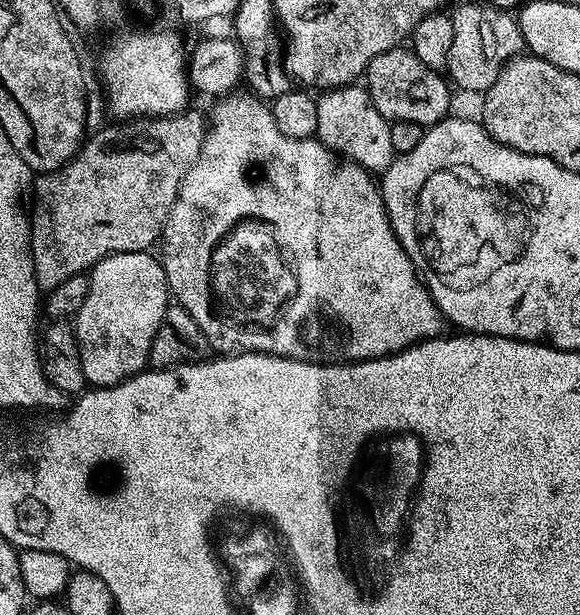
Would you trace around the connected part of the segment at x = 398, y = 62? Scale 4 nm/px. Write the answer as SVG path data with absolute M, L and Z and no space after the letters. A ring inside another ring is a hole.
M394 49L384 51L370 61L363 72L363 86L369 92L375 109L388 121L411 121L422 129L428 129L450 114L451 87L441 78L438 72L427 69L427 65L423 65L423 61L419 61L412 50Z

